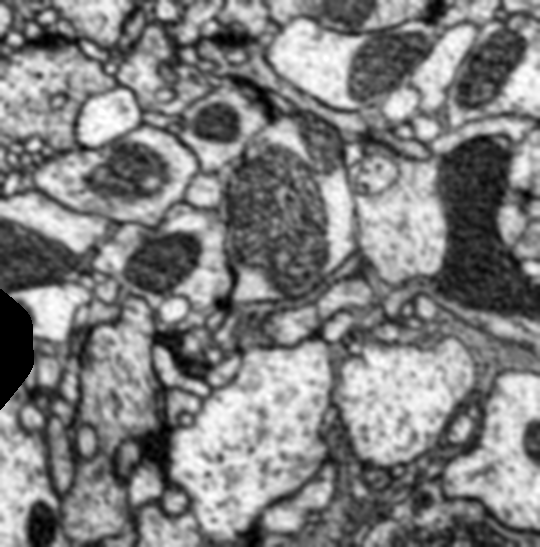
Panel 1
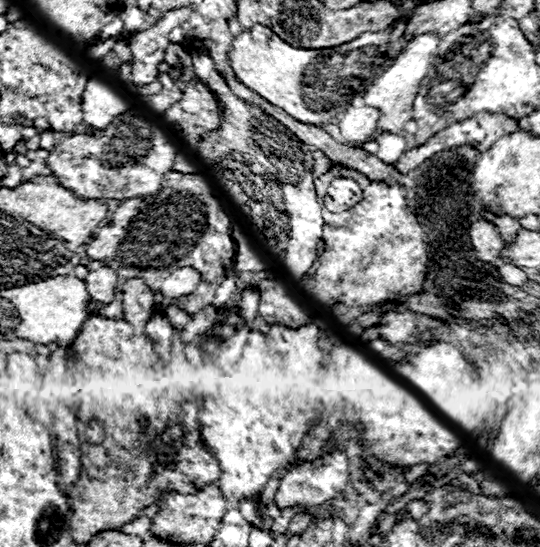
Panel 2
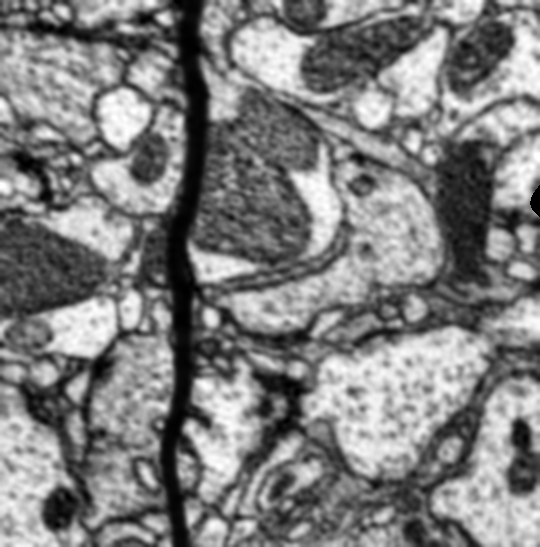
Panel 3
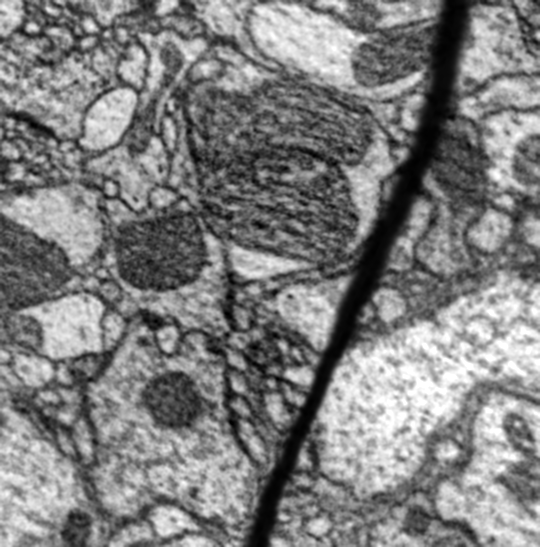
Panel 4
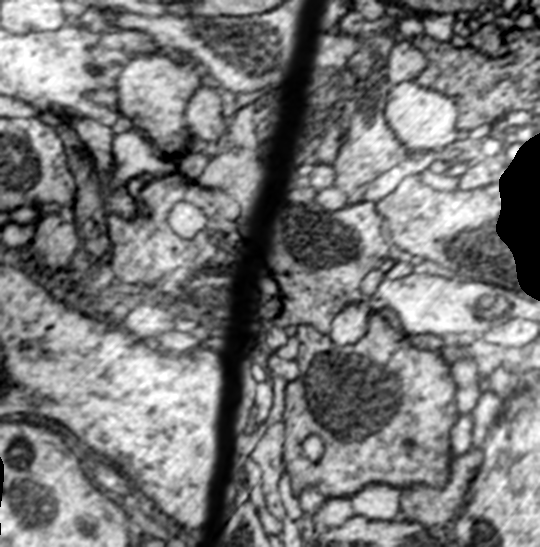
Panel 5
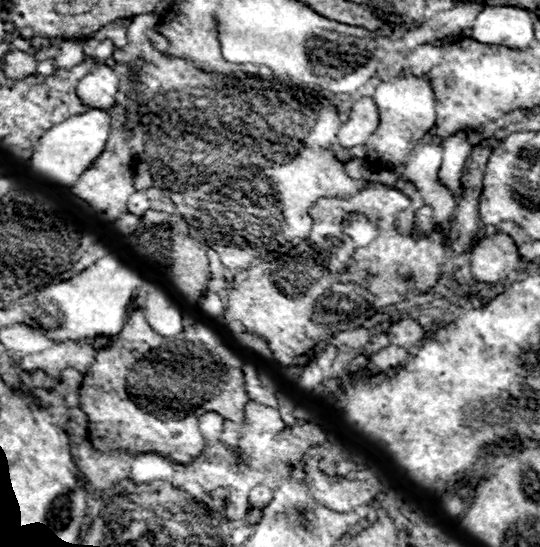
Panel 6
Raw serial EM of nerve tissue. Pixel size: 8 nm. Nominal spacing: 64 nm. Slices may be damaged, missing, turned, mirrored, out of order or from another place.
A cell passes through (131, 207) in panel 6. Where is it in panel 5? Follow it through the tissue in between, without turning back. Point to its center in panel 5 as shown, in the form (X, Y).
(322, 180)

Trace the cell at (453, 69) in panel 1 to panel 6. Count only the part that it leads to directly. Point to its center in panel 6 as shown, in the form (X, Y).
(407, 108)

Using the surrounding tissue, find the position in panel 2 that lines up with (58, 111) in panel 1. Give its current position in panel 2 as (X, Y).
(64, 90)

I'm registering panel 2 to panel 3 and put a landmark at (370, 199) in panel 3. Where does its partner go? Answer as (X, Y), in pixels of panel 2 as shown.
(347, 210)

